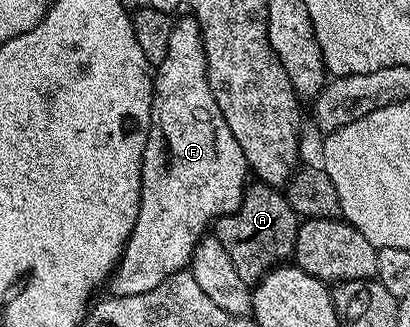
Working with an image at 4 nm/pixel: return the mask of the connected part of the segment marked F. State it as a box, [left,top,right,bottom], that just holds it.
[109,16,249,297]

